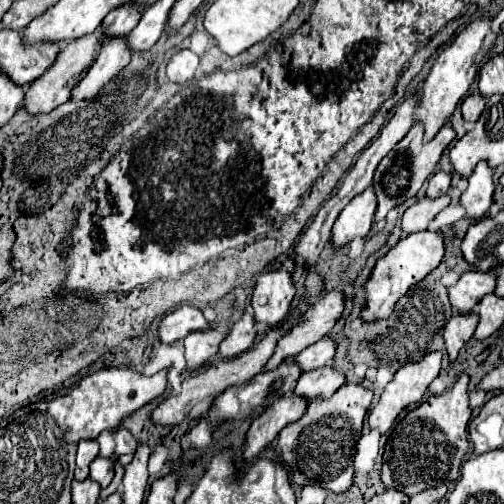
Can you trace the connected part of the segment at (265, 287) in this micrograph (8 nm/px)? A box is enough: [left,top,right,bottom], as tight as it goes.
[251,270,295,326]

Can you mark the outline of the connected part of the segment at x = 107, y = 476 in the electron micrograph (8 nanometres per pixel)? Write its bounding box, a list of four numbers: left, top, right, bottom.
[89,456,113,488]

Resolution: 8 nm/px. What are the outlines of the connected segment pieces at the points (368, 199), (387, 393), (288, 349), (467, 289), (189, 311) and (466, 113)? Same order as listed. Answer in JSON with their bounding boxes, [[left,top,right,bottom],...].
[[333,188,377,246],[367,350,441,434],[265,288,345,370],[449,270,497,312],[159,306,209,344],[461,94,485,122]]

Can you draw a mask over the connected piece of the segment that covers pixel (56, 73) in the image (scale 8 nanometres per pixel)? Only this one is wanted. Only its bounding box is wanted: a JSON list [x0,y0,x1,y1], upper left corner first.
[23,28,101,114]

